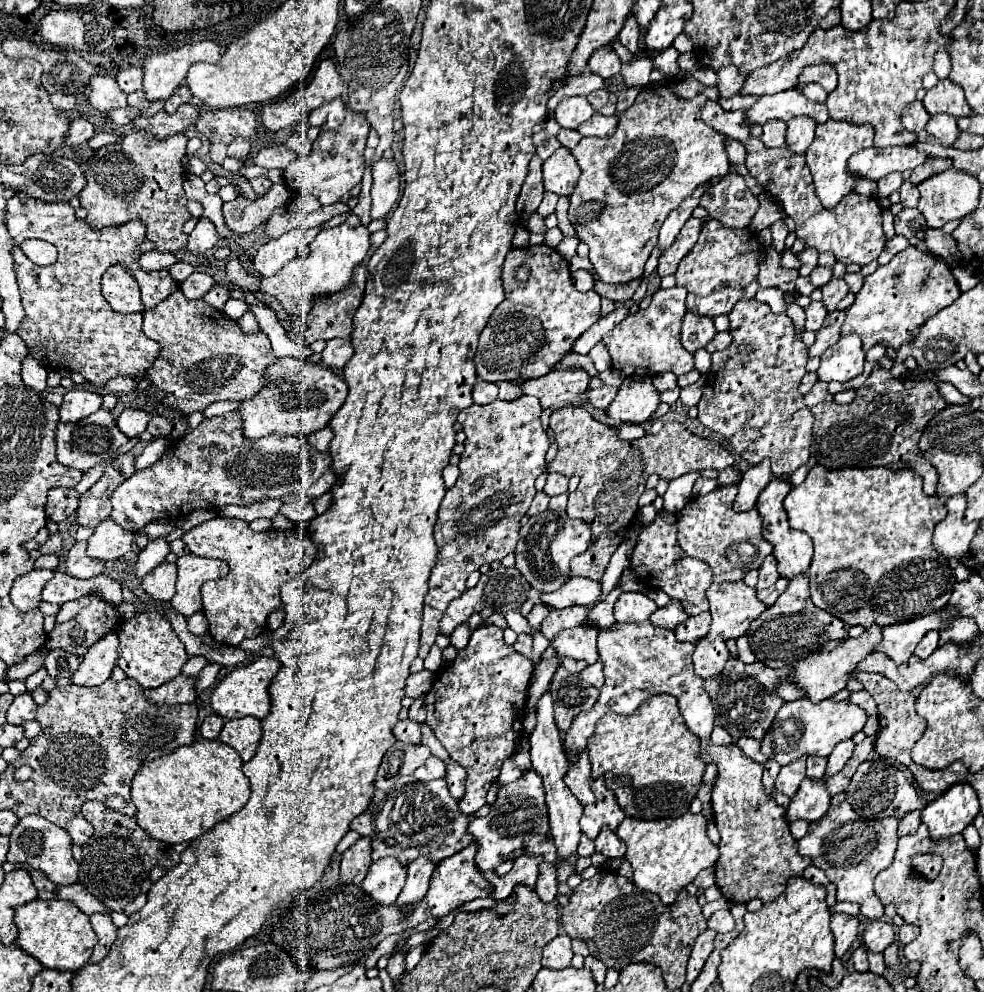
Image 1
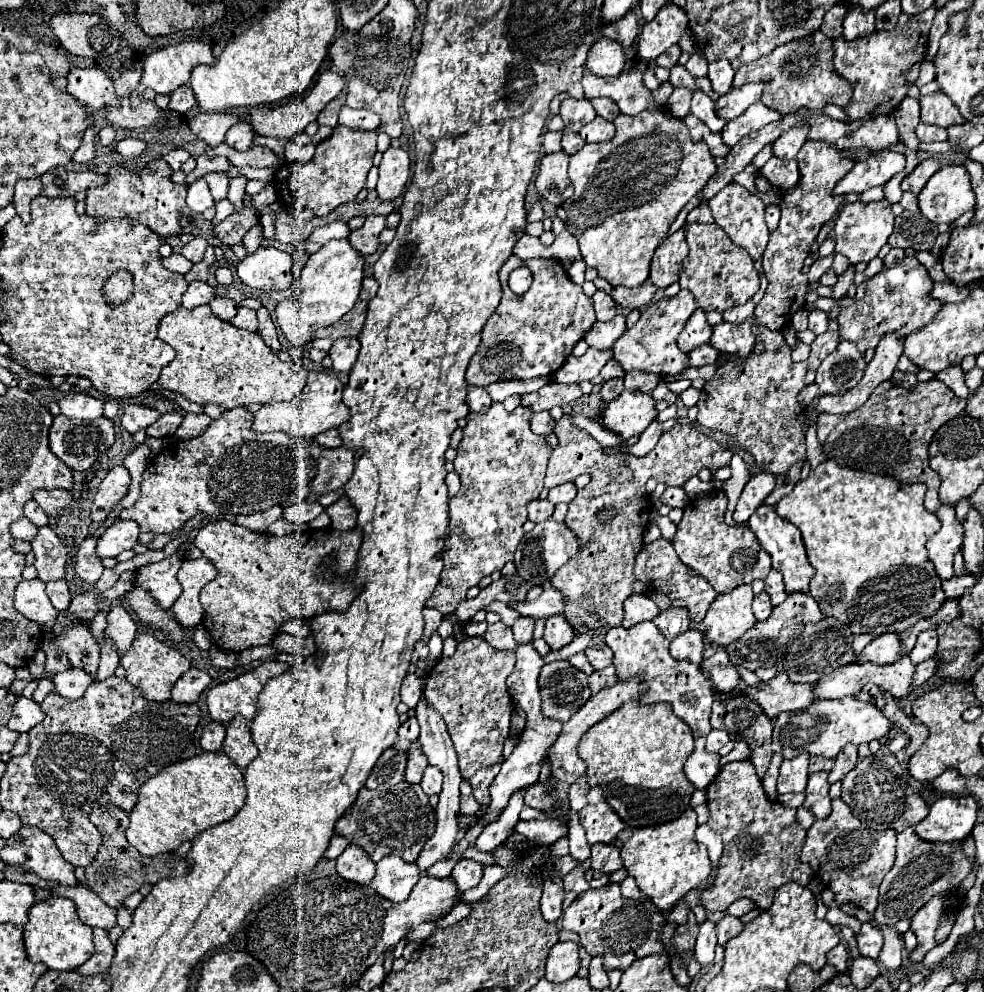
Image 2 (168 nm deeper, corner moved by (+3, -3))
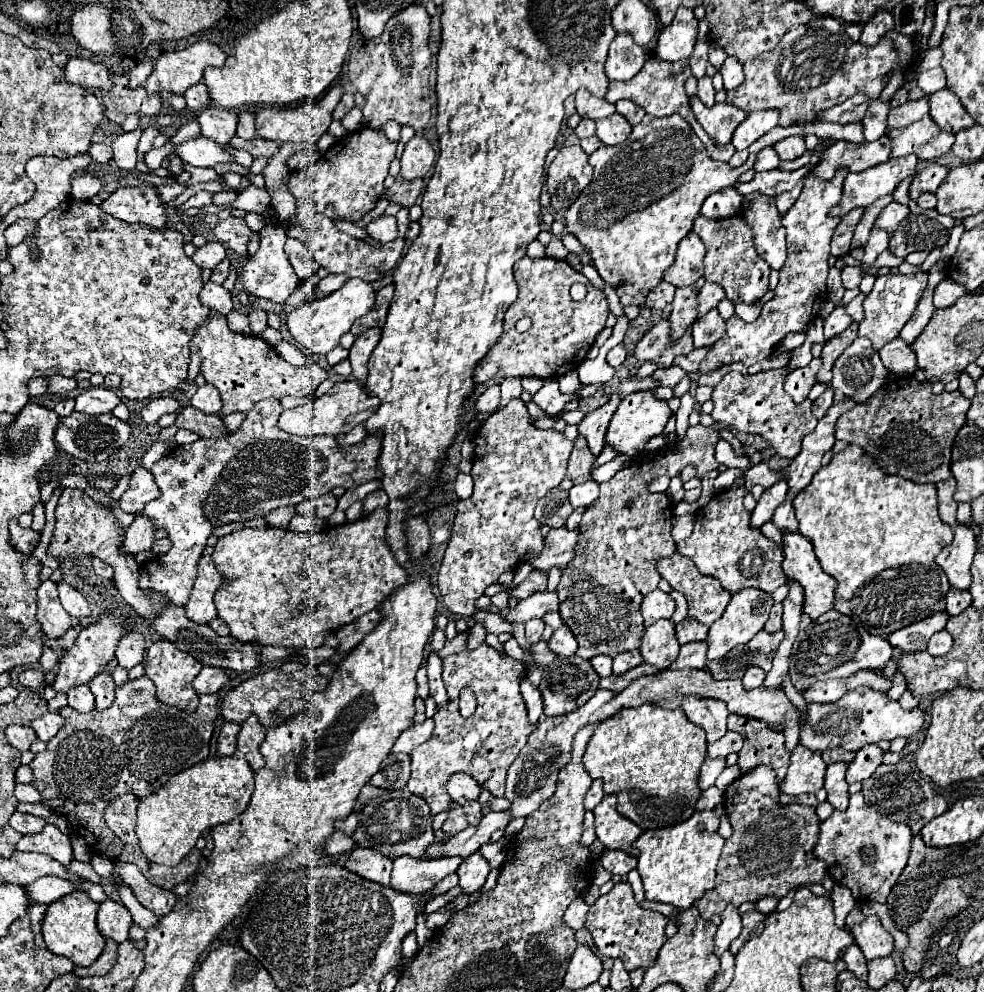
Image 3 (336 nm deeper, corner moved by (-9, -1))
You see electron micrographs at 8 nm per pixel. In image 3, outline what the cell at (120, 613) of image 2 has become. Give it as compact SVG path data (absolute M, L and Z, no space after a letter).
M130 631L130 633L126 633L120 639L118 649L116 649L116 659L118 659L120 667L124 667L126 671L130 671L132 667L136 667L136 665L142 663L144 653L146 653L146 641L144 641L142 633Z

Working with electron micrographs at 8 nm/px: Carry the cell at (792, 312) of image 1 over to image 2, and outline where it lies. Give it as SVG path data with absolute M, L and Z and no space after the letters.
M796 339L796 345L792 347L792 359L794 361L806 361L810 353L810 347L806 343L802 343L802 339Z

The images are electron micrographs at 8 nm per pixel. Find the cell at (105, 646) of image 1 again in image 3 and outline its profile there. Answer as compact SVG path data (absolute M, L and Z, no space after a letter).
M80 685L80 687L74 687L70 689L68 693L68 705L76 711L82 711L82 713L88 713L94 709L94 697L92 697L92 691L88 685Z

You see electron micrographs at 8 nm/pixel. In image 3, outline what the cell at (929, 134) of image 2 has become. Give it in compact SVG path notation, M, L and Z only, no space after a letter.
M930 115L902 129L888 129L892 151L890 157L906 157L914 153L920 161L930 161L946 155L954 145L954 135L942 131Z

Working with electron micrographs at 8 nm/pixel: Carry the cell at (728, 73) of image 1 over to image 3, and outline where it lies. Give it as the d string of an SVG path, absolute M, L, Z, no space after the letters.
M728 57L724 61L724 65L720 67L720 73L724 77L724 89L736 89L742 81L744 81L744 71L742 71L742 63L736 57Z

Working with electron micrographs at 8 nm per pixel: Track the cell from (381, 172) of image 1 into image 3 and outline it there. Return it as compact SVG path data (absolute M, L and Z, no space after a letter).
M412 137L406 143L406 149L400 157L402 161L402 179L416 179L416 177L426 177L436 161L436 153L426 137Z

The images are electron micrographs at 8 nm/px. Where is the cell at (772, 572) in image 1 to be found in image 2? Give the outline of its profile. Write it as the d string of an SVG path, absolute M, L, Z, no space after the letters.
M772 569L770 573L768 573L768 577L764 579L764 585L766 585L766 593L770 595L770 599L772 599L772 605L780 605L784 599L786 599L786 591L784 591L784 583L782 583L782 575L780 575L780 571L776 571L776 569Z

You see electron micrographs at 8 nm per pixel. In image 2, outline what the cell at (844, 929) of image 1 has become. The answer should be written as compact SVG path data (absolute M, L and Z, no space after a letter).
M840 943L838 947L834 947L830 953L828 953L828 963L836 967L838 973L844 973L846 967L848 967L848 949L844 943Z

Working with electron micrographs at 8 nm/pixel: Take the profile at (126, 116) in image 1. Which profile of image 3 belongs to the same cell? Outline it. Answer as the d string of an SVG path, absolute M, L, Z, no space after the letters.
M142 127L130 131L130 133L122 133L114 139L112 143L112 149L114 149L114 161L120 161L120 159L126 159L126 167L122 169L128 169L132 171L134 165L136 165L136 145L140 141L140 135L142 135Z

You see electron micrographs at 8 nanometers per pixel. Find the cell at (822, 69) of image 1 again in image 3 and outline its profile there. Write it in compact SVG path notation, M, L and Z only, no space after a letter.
M814 17L812 21L790 29L780 39L776 49L762 53L760 57L752 59L752 61L746 61L744 63L746 79L740 87L728 91L726 103L740 107L742 111L776 109L780 113L780 119L778 119L780 127L794 125L796 121L816 123L818 113L838 105L840 101L846 101L848 97L852 97L856 93L866 93L868 97L878 99L878 95L886 87L884 73L892 73L892 69L896 69L896 65L898 65L898 61L896 61L896 49L892 49L892 41L880 41L874 47L866 47L860 43L854 43L848 37L842 21L832 19L832 17Z

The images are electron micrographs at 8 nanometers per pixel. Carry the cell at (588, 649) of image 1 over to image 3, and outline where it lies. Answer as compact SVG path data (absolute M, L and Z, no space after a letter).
M628 651L628 653L620 653L616 659L614 659L614 675L620 675L620 673L626 673L628 669L640 665L644 659L640 657L640 651Z

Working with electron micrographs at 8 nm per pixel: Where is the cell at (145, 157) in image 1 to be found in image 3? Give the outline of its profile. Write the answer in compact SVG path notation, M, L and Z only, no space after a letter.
M140 185L114 191L100 209L126 223L144 223L150 227L166 225L166 205L160 203L156 187Z

